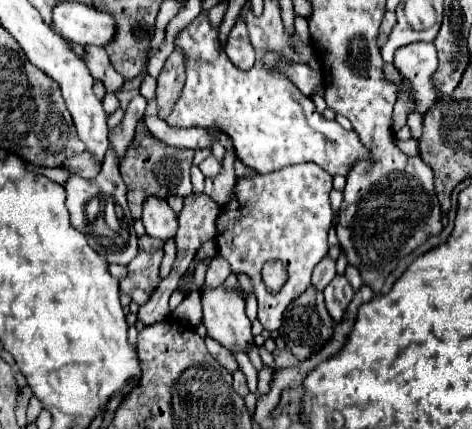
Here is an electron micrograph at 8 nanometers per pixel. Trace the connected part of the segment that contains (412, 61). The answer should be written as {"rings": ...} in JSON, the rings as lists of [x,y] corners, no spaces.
{"rings":[[[417,42],[409,44],[405,48],[399,48],[395,52],[393,64],[403,74],[403,78],[409,78],[413,84],[413,98],[415,98],[415,110],[419,114],[425,114],[431,104],[437,102],[441,96],[433,84],[431,74],[437,70],[437,50],[433,42]]]}

